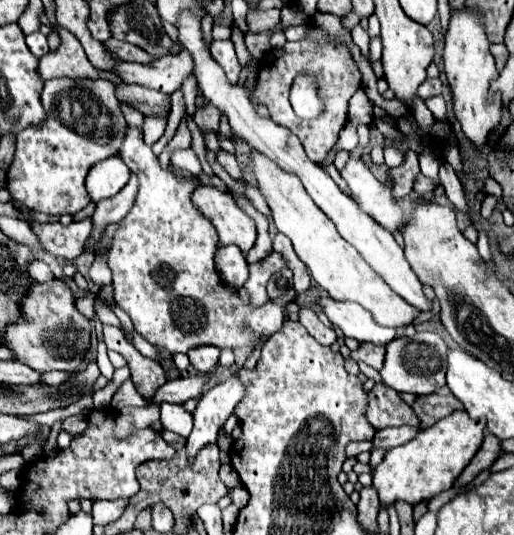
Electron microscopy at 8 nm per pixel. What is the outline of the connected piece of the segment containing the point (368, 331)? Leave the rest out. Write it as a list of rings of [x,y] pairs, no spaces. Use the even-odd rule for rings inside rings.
[[[330,297],[320,299],[322,311],[328,315],[328,319],[342,329],[346,337],[368,341],[374,345],[386,345],[392,339],[396,339],[396,329],[382,327],[374,323],[370,311],[366,311],[358,303],[338,303]]]

